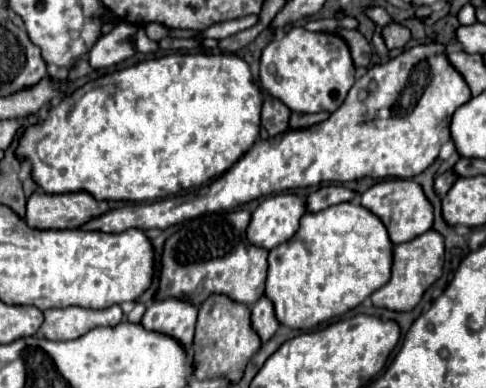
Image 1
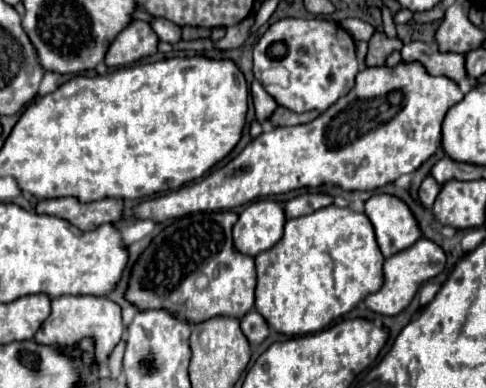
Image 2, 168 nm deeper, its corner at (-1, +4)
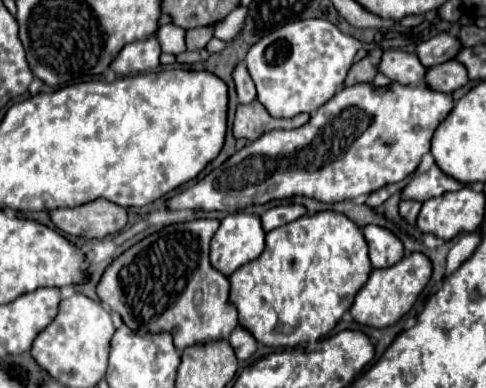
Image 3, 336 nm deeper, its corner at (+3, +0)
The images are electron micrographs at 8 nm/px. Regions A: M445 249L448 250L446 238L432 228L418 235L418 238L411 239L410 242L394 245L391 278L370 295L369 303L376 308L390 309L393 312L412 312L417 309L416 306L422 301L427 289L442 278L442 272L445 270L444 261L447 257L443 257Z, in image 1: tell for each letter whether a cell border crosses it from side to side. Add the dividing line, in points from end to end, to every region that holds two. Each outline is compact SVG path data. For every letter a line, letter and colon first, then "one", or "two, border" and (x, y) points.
A: one

